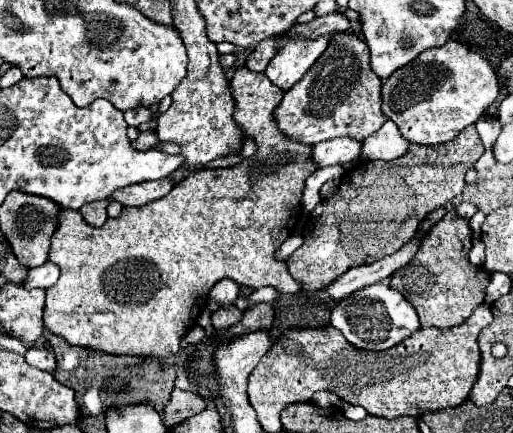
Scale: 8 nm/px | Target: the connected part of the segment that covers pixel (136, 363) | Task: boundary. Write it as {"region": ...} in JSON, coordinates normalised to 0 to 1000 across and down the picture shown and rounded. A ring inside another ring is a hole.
{"region":[[[86,771],[109,818],[113,850],[105,859],[109,878],[125,891],[136,891],[148,901],[152,928],[160,928],[160,910],[175,891],[195,896],[195,915],[203,928],[203,947],[214,942],[238,942],[238,938],[257,938],[257,933],[277,933],[288,928],[304,942],[304,952],[316,961],[320,938],[331,924],[331,910],[339,901],[339,878],[343,878],[343,855],[312,855],[304,831],[292,827],[257,827],[257,822],[218,822],[195,808],[172,808],[172,804],[152,804],[136,799],[125,781],[113,781],[109,771]]]}

